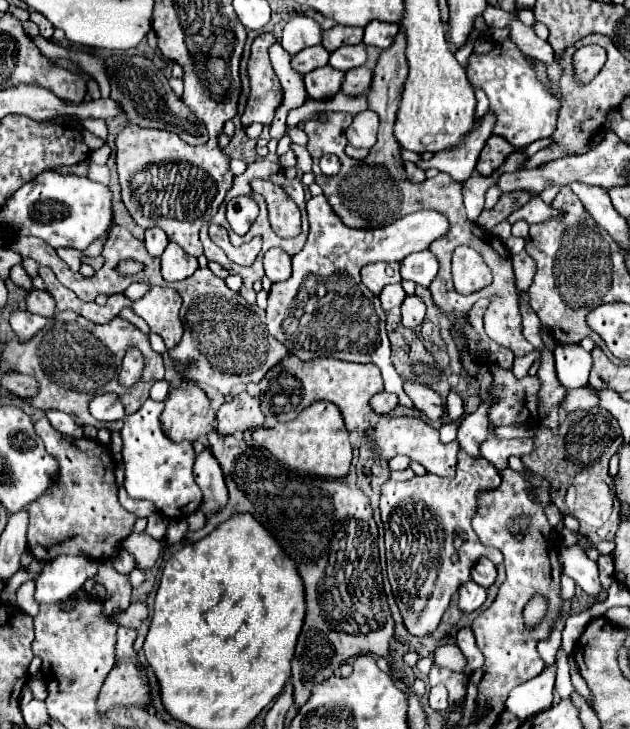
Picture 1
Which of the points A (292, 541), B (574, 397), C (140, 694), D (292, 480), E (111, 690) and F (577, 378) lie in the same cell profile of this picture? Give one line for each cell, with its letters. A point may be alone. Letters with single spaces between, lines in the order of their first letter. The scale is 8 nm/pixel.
A D
B
C E
F

